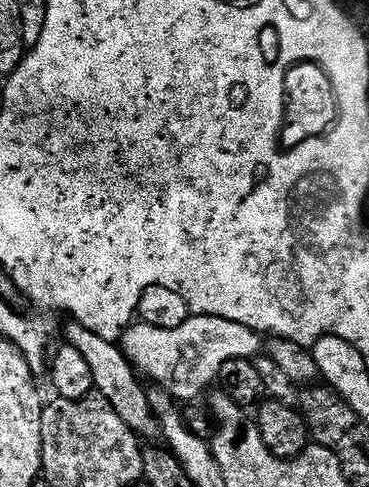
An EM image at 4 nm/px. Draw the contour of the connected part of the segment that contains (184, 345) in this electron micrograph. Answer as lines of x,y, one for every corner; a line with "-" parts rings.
192,315
185,321
182,325
178,325
178,329
158,329
154,325
149,323
141,323
139,321
133,322
131,327
125,327
124,333
120,337
118,344
121,351
124,352
124,357
131,361
132,366
145,380
149,379
149,384
158,386
166,392
166,394
171,395
173,399
179,401
181,404
188,403
191,399
196,399
208,386
215,384
220,377
220,370
222,365
226,365
226,361
231,359
250,359
254,360
256,356
259,356
262,351
262,335
261,332
252,331
246,325
238,325
238,321
226,321
222,317
210,317
209,315

